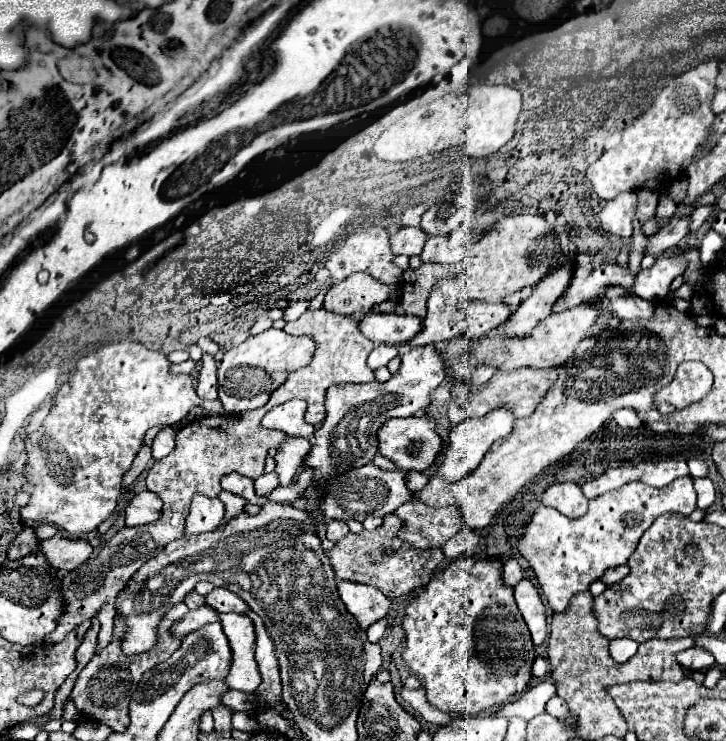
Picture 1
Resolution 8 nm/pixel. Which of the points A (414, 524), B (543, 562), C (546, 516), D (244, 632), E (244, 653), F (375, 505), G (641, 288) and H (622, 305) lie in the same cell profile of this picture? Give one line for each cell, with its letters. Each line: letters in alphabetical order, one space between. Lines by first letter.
A
B C
D E
F
G
H

